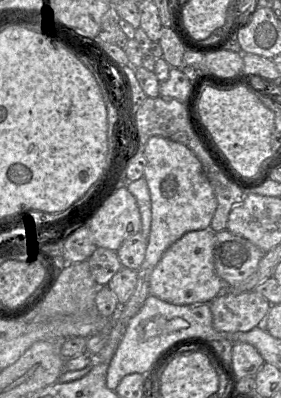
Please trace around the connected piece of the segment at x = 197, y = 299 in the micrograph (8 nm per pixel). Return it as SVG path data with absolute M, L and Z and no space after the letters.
M211 229L189 231L162 255L150 277L150 294L174 305L210 303L228 288L214 267L215 234Z

